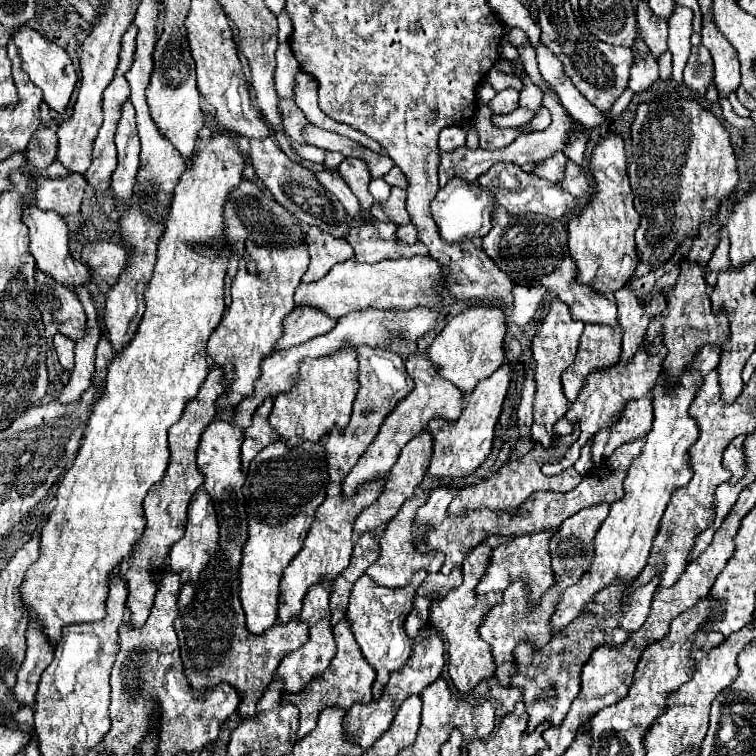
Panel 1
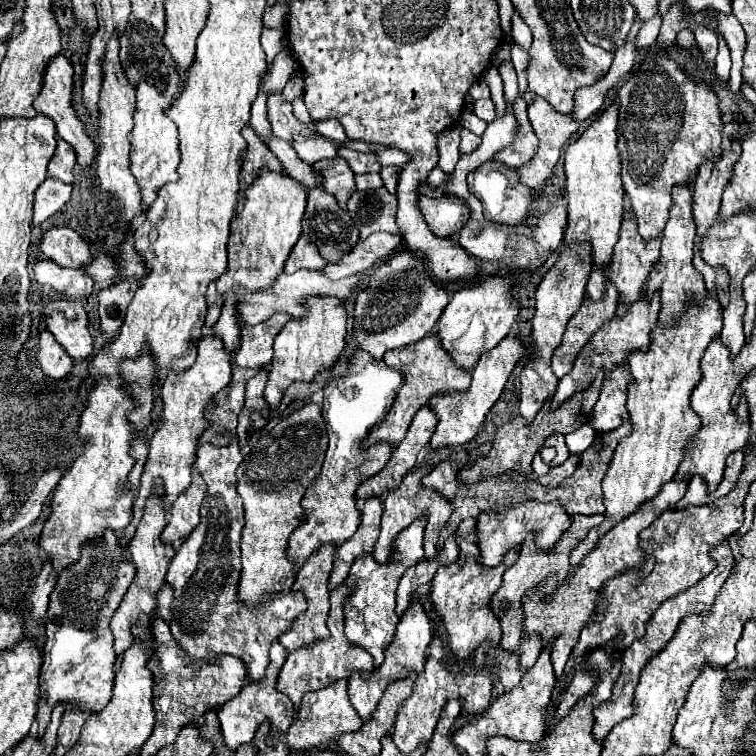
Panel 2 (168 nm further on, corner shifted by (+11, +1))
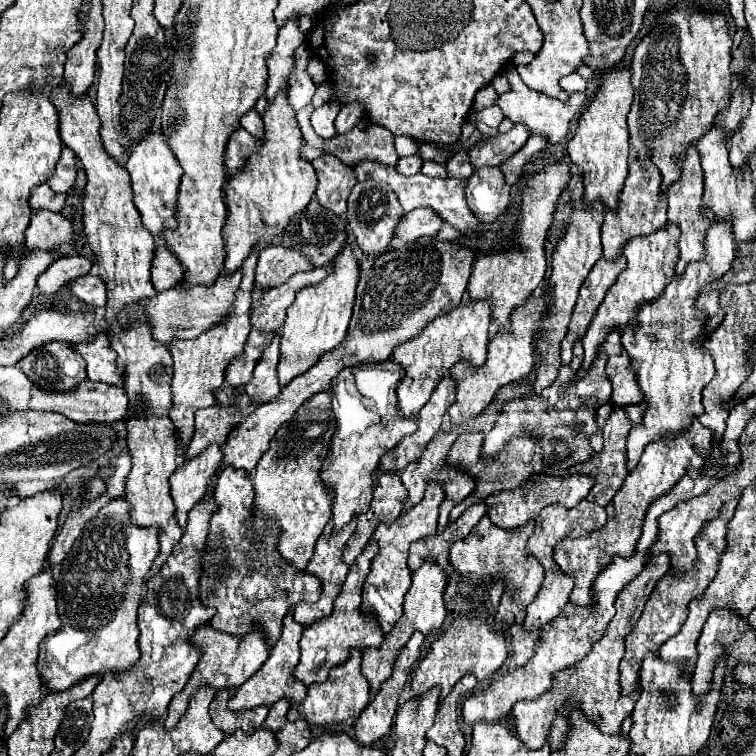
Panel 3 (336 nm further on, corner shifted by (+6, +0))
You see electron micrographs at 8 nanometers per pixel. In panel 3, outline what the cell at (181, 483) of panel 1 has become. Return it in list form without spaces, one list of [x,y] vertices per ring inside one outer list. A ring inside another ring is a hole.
[[[259,251],[249,255],[249,259],[245,259],[245,263],[241,267],[243,281],[241,281],[241,291],[237,291],[237,303],[233,305],[233,315],[229,315],[229,319],[225,319],[225,323],[221,323],[217,327],[211,327],[209,331],[205,331],[203,335],[199,335],[195,339],[187,339],[187,341],[177,339],[177,341],[171,343],[169,351],[171,351],[171,357],[173,357],[173,383],[171,383],[173,403],[169,407],[167,417],[171,419],[175,429],[179,429],[177,441],[179,441],[183,451],[189,445],[189,439],[193,437],[195,411],[203,409],[203,407],[211,407],[211,405],[217,403],[215,391],[221,389],[223,383],[225,383],[227,365],[231,363],[233,357],[243,353],[247,335],[251,331],[249,309],[251,309],[251,291],[255,287],[257,255],[259,255]]]

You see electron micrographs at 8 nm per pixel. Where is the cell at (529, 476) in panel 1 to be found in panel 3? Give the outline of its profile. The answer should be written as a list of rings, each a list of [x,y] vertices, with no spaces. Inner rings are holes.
[[[615,329],[609,339],[605,341],[605,347],[601,349],[601,355],[597,355],[597,363],[593,363],[589,375],[585,375],[585,379],[573,383],[573,375],[577,373],[577,369],[581,367],[581,359],[583,359],[583,347],[577,341],[577,347],[573,347],[573,361],[569,365],[561,365],[559,369],[559,377],[557,381],[543,389],[541,395],[523,395],[519,399],[509,401],[507,405],[503,405],[495,427],[485,435],[485,443],[483,443],[483,457],[497,457],[501,449],[507,447],[509,437],[513,433],[531,433],[537,435],[537,443],[543,449],[543,460],[551,460],[555,451],[555,441],[557,439],[566,442],[571,447],[571,457],[569,457],[569,467],[583,463],[587,459],[591,459],[591,455],[595,453],[589,439],[599,431],[597,423],[595,423],[595,411],[597,405],[603,405],[609,401],[611,397],[611,383],[605,375],[605,363],[615,351],[613,347],[621,347],[621,333]],[[579,429],[579,431],[575,431]]]

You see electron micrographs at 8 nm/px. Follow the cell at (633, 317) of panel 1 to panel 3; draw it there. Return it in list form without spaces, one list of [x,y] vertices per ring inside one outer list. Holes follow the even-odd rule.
[[[631,161],[629,165],[629,177],[625,179],[625,187],[621,191],[621,205],[617,213],[607,211],[605,223],[603,223],[603,257],[609,261],[617,261],[625,249],[625,243],[629,243],[635,237],[651,235],[653,231],[659,231],[667,225],[667,199],[659,189],[661,185],[661,173],[651,163]]]

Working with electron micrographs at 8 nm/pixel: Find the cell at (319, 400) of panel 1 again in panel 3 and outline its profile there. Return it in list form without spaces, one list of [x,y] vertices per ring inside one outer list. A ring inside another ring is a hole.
[[[347,243],[343,251],[335,257],[333,273],[327,279],[297,291],[297,299],[287,309],[287,319],[281,327],[281,359],[277,365],[277,377],[281,387],[285,387],[293,377],[307,373],[323,353],[333,351],[345,341],[357,281],[359,263],[351,251],[351,245]]]

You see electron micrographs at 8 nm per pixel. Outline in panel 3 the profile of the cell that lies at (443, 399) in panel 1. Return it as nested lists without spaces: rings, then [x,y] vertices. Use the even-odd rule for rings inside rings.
[[[465,301],[461,307],[453,309],[449,315],[433,319],[429,327],[417,339],[411,339],[409,343],[399,345],[393,351],[393,361],[403,365],[405,377],[401,385],[397,387],[397,399],[399,399],[399,411],[403,417],[413,419],[419,409],[429,401],[429,395],[435,391],[439,381],[449,373],[449,369],[459,363],[467,361],[471,367],[481,367],[487,359],[487,343],[489,343],[489,303],[473,303]]]

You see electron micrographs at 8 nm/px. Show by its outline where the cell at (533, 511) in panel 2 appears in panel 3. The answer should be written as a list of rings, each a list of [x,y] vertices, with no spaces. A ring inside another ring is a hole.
[[[533,475],[533,479],[529,479],[523,487],[519,489],[509,489],[509,491],[501,491],[497,495],[491,495],[485,499],[489,511],[489,519],[501,527],[501,529],[515,529],[515,527],[523,527],[525,523],[529,523],[531,519],[537,519],[539,513],[549,507],[549,505],[561,505],[565,509],[575,507],[581,499],[587,497],[589,489],[593,487],[593,479],[585,477],[585,475],[575,475],[575,477],[551,477],[551,475]]]

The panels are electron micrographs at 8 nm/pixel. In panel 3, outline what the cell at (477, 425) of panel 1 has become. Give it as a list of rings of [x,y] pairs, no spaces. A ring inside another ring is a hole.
[[[529,297],[521,307],[517,307],[517,311],[513,311],[511,315],[511,321],[513,321],[511,331],[495,333],[495,337],[489,341],[489,347],[487,347],[487,361],[477,371],[473,371],[473,367],[465,367],[465,363],[457,363],[457,367],[451,367],[449,377],[455,381],[455,393],[457,393],[457,401],[449,407],[449,417],[453,425],[461,425],[477,417],[493,401],[493,395],[497,393],[497,389],[501,389],[511,381],[519,381],[533,371],[535,367],[533,341],[543,319],[539,309],[545,309],[545,303],[543,299],[535,301],[533,297]]]

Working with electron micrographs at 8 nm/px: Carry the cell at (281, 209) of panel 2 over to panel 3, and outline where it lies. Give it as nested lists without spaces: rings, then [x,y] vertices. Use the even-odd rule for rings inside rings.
[[[277,93],[275,101],[269,103],[265,115],[265,139],[263,147],[257,155],[251,155],[245,163],[245,169],[233,175],[227,183],[227,207],[229,217],[225,223],[225,243],[227,243],[227,259],[225,259],[225,275],[235,273],[249,253],[265,245],[273,243],[275,237],[283,237],[285,229],[289,227],[291,219],[299,215],[309,201],[315,197],[317,189],[317,175],[309,161],[301,159],[299,145],[301,145],[301,129],[297,125],[295,113],[287,101],[287,93]]]

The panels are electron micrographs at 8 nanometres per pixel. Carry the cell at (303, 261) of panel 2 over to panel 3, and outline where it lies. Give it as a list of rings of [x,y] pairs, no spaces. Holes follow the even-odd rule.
[[[269,245],[259,253],[255,283],[261,283],[261,287],[277,287],[285,283],[293,273],[311,269],[313,263],[301,251]]]

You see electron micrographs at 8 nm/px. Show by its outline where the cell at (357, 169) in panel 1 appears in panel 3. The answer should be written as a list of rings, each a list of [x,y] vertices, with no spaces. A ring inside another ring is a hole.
[[[323,155],[313,161],[313,167],[319,177],[317,185],[317,199],[323,207],[331,209],[333,213],[343,215],[347,211],[347,197],[357,185],[357,177],[353,167],[341,163],[333,155]]]

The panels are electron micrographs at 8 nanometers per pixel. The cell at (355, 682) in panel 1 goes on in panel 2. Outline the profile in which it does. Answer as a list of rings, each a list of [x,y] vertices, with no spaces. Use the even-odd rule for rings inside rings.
[[[342,584],[330,592],[330,604],[332,604],[330,618],[328,618],[330,636],[316,640],[314,644],[300,646],[300,648],[292,650],[280,670],[276,686],[282,694],[286,694],[294,702],[296,712],[298,712],[300,700],[306,692],[320,690],[336,680],[342,680],[342,678],[350,678],[350,674],[354,670],[360,670],[362,676],[368,676],[370,670],[374,668],[374,658],[366,650],[360,650],[360,646],[352,646],[352,642],[348,642],[348,638],[344,638],[344,602],[348,602],[348,586]]]

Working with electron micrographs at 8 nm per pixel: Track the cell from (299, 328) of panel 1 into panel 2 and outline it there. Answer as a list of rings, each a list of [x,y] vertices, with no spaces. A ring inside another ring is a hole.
[[[274,314],[266,322],[246,326],[240,336],[240,350],[236,350],[234,364],[240,368],[260,368],[272,360],[274,336],[288,322],[288,314]]]

